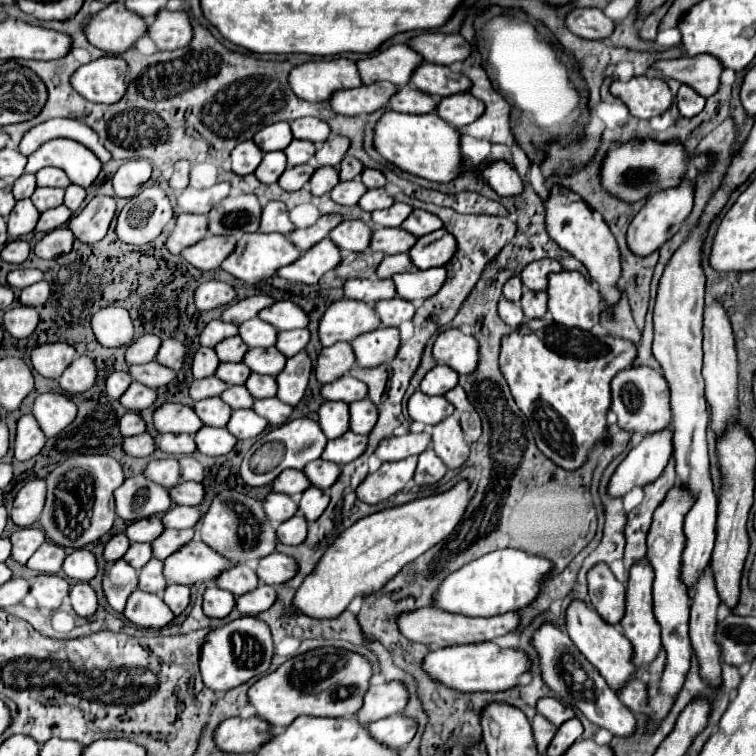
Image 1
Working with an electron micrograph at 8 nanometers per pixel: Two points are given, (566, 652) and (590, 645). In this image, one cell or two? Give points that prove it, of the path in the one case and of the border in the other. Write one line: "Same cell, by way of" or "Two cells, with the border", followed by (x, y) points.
Two cells, with the border (566, 632), (570, 636), (572, 643), (577, 647), (577, 650), (582, 653), (583, 658), (587, 659), (587, 662), (591, 663), (591, 666)

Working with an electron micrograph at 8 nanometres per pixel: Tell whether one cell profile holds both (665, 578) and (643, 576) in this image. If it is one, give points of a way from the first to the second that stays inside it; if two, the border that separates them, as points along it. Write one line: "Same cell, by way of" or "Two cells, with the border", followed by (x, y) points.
Two cells, with the border (646, 557), (655, 571), (653, 582), (654, 613), (661, 627), (663, 647)

